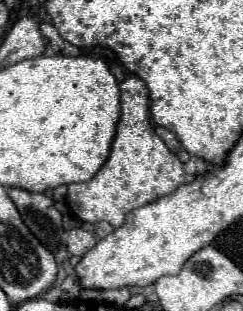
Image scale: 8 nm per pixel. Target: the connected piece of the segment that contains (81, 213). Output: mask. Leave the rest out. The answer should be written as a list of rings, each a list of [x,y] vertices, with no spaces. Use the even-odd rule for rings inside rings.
[[[129,74],[121,84],[121,118],[117,122],[117,134],[111,144],[111,154],[101,170],[83,184],[71,184],[67,192],[67,206],[83,222],[109,222],[119,228],[125,216],[161,196],[171,194],[181,184],[193,182],[193,176],[185,174],[183,162],[163,144],[155,134],[149,116],[149,90],[141,78]]]

